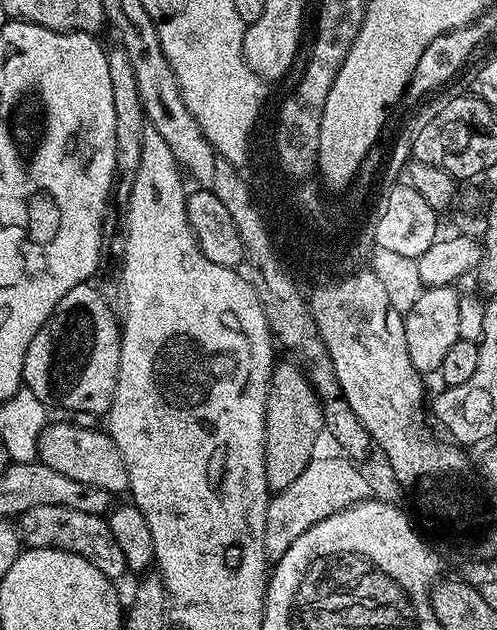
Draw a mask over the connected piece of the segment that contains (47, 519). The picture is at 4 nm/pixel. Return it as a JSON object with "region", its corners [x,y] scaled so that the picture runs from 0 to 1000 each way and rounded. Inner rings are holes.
{"region":[[[87,800],[78,806],[62,806],[38,817],[38,846],[40,851],[54,851],[48,865],[58,870],[62,870],[66,851],[78,854],[78,848],[99,848],[99,851],[107,851],[107,873],[133,873],[167,883],[167,889],[191,895],[191,902],[199,902],[199,908],[207,908],[229,921],[254,916],[247,875],[239,871],[239,863],[223,844],[217,827],[201,816],[177,816],[159,813],[151,806]]]}

